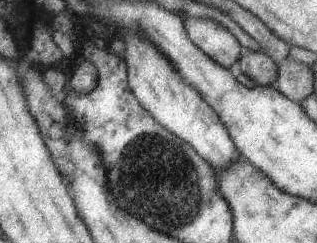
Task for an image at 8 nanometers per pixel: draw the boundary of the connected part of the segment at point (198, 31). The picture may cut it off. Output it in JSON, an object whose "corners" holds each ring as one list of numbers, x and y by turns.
{"corners":[[190,16,184,26,191,41,225,69,231,69,240,60,243,47,223,25,208,18]]}

